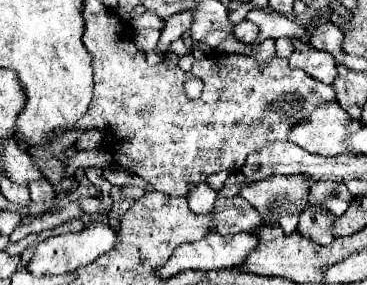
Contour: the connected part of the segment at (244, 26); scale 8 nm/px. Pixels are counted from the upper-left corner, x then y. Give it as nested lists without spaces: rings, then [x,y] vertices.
[[[242,21],[242,23],[238,23],[236,25],[236,39],[238,41],[244,41],[244,43],[254,43],[256,41],[256,37],[258,37],[258,33],[260,33],[260,29],[254,25],[254,23],[250,23],[250,21]]]

